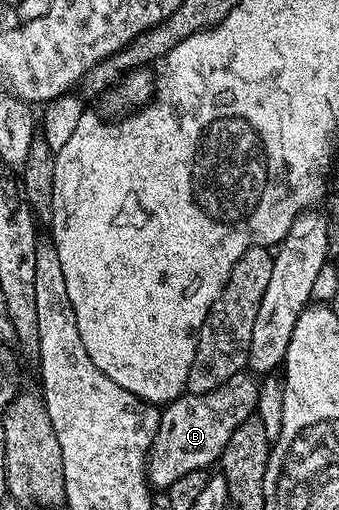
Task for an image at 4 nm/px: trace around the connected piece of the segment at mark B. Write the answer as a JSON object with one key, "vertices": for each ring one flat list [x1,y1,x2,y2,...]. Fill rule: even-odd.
{"vertices":[[238,373,218,391,206,395,186,393,174,399,161,411,161,424,155,433,147,456,147,479,150,484,164,488,170,480,183,477,192,471,211,468,221,458,223,449,235,433,235,429,249,419,257,410,259,383,252,374]]}

